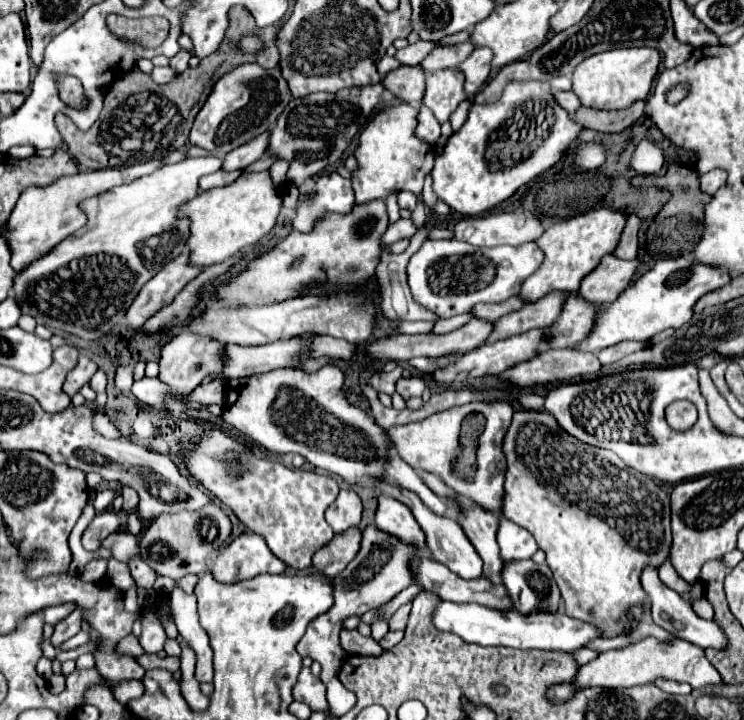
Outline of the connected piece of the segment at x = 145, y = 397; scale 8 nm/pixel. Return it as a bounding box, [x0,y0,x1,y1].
[132,377,179,410]

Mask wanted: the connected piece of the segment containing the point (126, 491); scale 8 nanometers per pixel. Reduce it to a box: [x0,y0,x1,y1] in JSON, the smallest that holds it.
[122,487,138,515]

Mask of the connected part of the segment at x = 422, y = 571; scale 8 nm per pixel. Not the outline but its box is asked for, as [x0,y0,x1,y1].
[412,555,512,611]

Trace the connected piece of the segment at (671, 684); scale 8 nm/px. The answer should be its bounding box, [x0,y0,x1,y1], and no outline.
[654,681,690,695]

